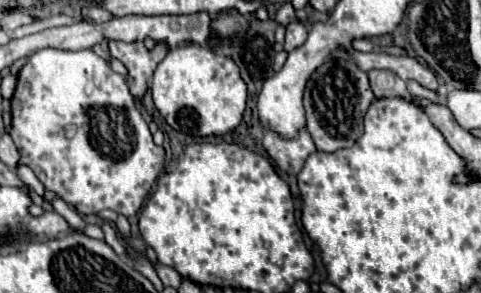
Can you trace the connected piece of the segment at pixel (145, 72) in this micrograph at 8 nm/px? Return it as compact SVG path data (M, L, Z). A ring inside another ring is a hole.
M108 40L108 50L114 58L118 58L128 70L128 88L136 98L142 98L148 90L148 80L154 74L156 64L168 54L170 46L164 42L156 42L152 50L144 46L144 42L118 42Z

